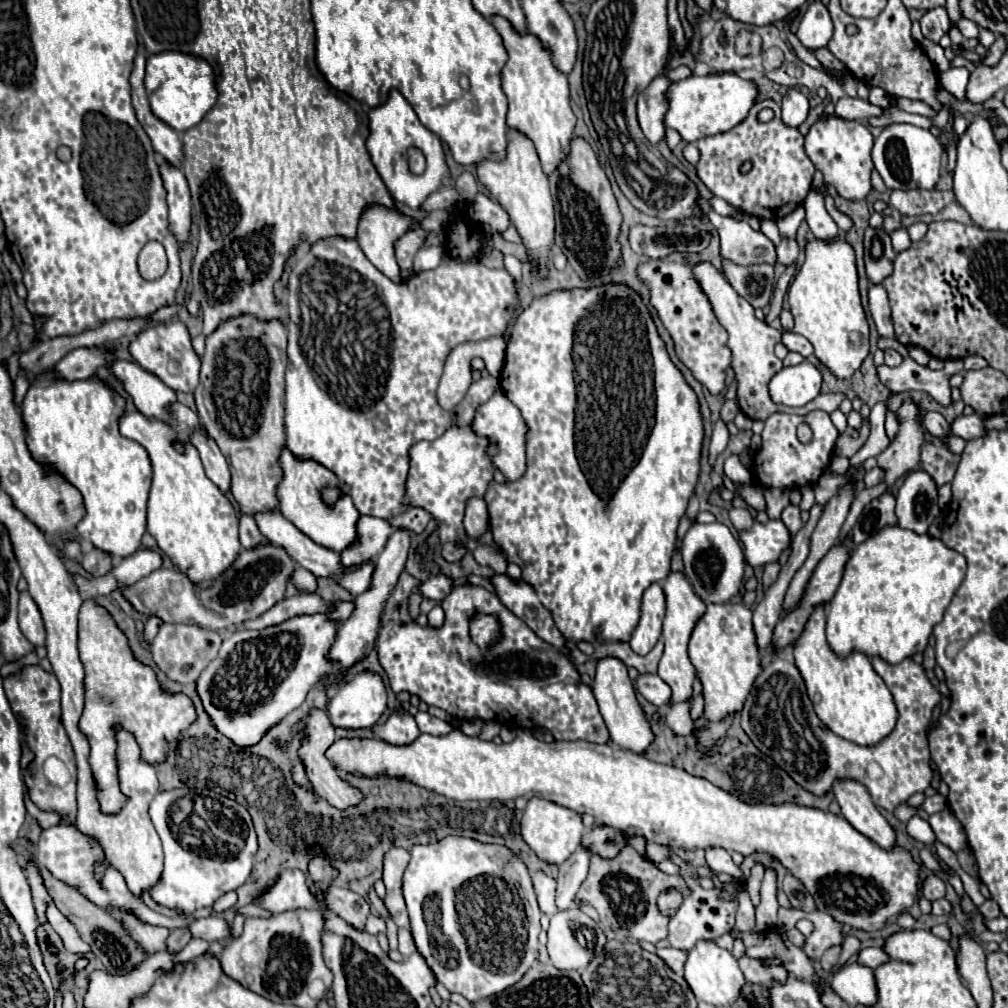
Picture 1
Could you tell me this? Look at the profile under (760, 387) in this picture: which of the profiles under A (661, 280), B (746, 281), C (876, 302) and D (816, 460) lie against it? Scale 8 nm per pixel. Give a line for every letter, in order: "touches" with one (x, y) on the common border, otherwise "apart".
A: touches (715, 314)
B: touches (739, 294)
C: apart
D: touches (796, 413)

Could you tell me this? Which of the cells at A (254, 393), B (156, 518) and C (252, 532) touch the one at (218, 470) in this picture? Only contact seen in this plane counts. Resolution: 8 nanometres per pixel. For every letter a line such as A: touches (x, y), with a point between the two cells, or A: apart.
A: touches (223, 455)
B: touches (205, 470)
C: apart

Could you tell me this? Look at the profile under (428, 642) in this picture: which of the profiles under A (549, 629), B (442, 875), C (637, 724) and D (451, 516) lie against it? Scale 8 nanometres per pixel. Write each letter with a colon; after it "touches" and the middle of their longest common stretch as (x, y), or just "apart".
A: touches (529, 627)
B: apart
C: touches (600, 714)
D: apart

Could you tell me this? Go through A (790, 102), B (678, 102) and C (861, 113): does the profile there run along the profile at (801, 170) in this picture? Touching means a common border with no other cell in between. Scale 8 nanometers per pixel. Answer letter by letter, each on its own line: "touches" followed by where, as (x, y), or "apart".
A: touches (783, 120)
B: touches (732, 127)
C: apart

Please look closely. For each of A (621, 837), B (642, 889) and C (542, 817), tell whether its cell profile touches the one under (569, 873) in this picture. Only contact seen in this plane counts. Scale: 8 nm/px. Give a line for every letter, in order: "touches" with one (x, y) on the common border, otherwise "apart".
A: touches (587, 849)
B: touches (583, 880)
C: touches (570, 854)

